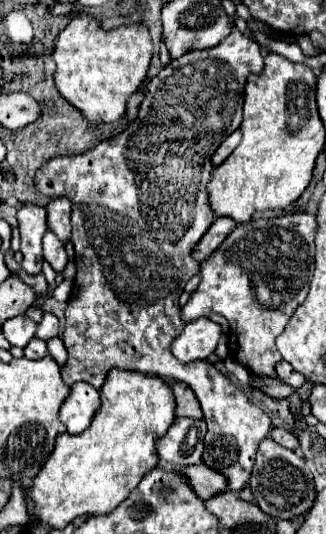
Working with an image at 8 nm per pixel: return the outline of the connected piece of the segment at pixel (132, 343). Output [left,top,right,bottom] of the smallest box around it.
[36,28,272,492]

